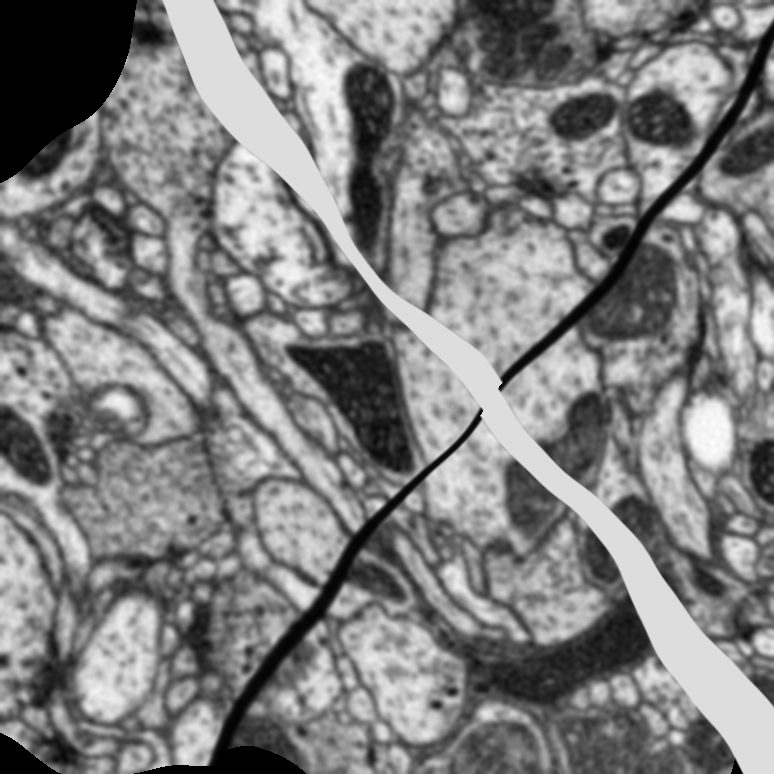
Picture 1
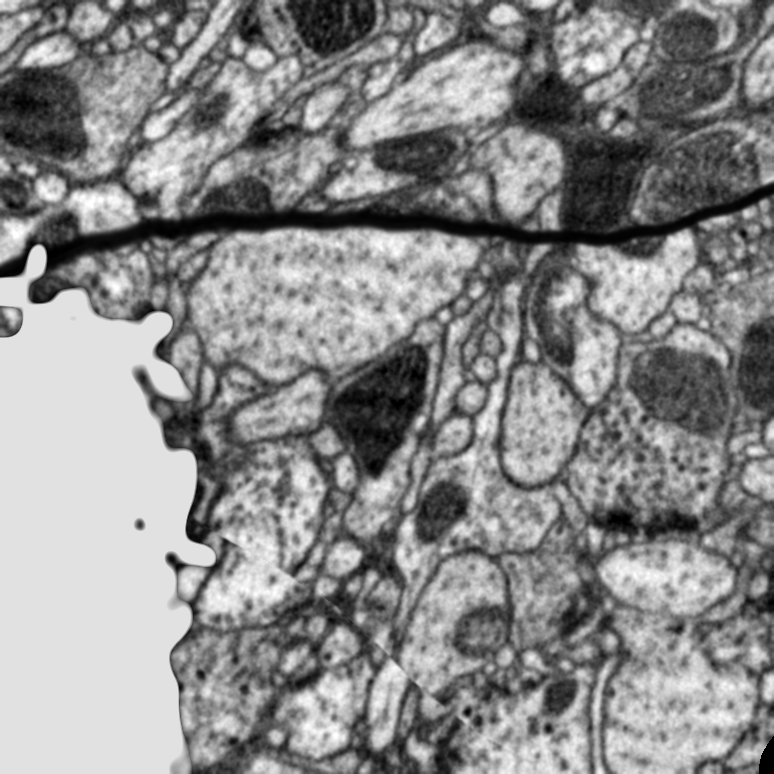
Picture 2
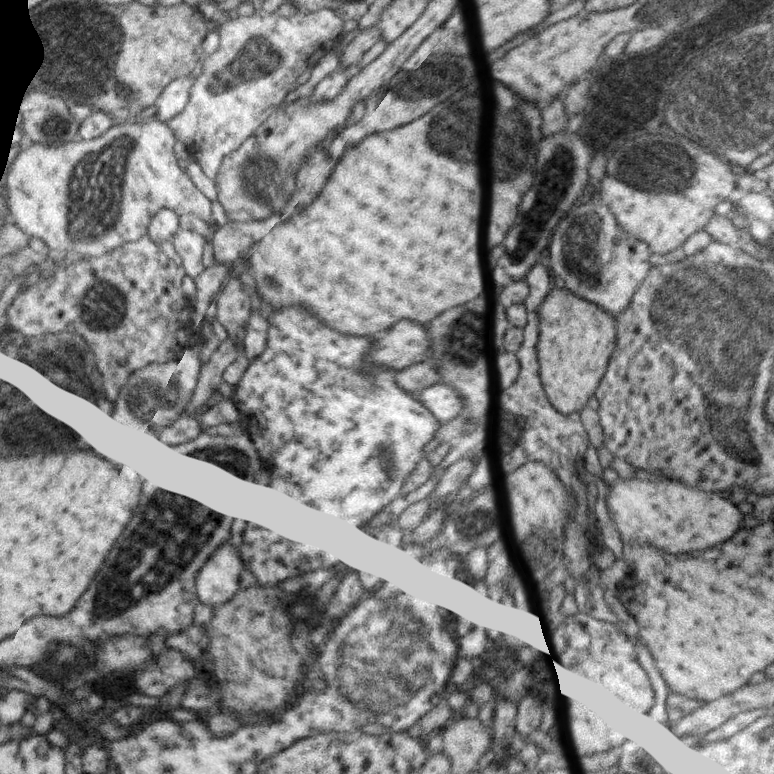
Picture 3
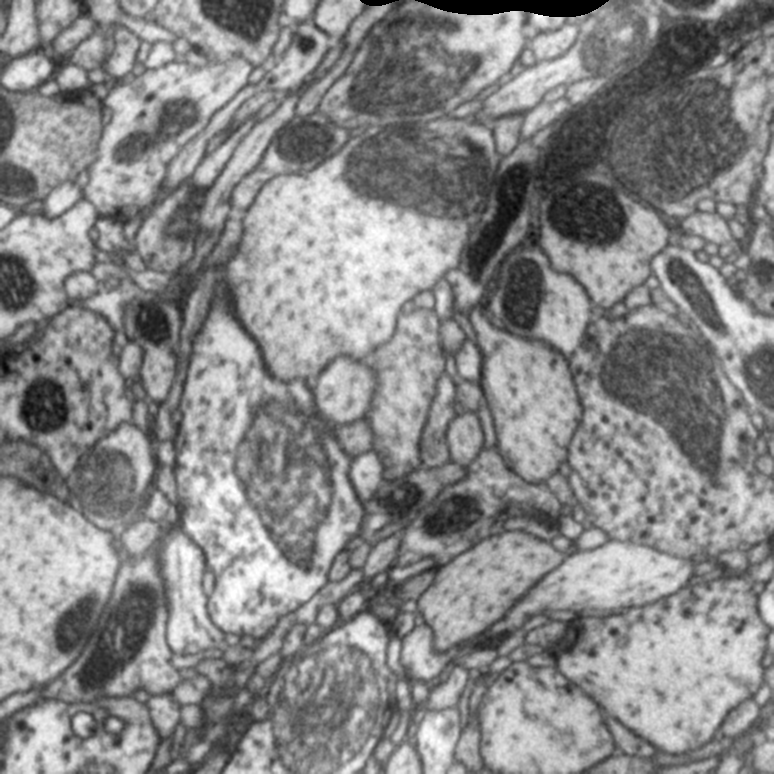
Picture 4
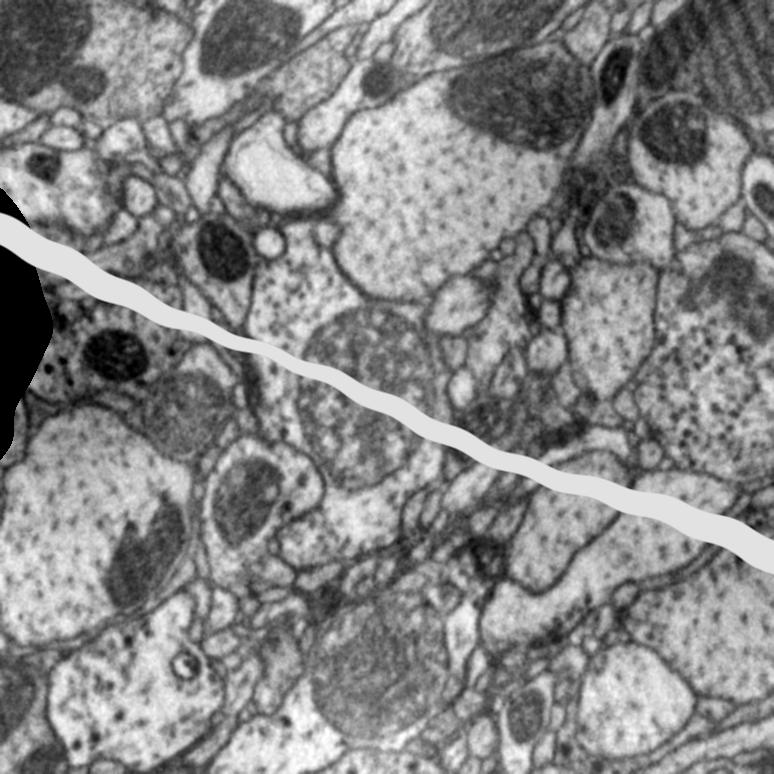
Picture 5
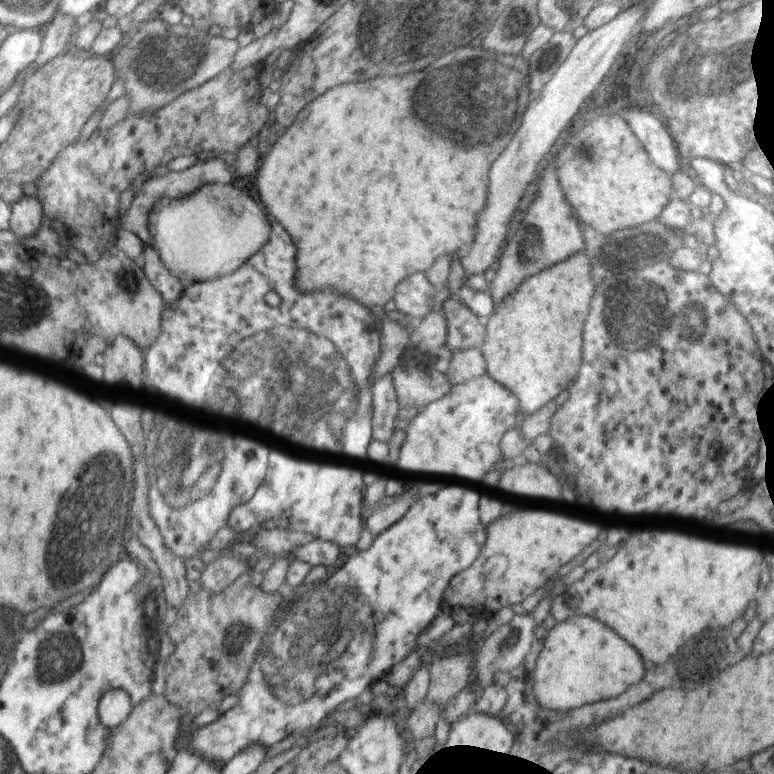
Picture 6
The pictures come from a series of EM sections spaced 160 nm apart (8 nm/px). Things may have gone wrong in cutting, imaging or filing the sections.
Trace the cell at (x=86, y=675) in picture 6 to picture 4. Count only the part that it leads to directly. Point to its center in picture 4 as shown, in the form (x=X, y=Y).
(x=44, y=760)

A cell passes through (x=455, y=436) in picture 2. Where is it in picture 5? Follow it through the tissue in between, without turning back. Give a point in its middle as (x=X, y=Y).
(x=547, y=351)

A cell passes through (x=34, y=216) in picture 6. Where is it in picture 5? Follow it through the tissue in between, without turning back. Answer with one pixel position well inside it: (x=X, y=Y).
(x=139, y=198)

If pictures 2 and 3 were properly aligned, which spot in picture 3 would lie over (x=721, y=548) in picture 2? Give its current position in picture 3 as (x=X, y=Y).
(x=739, y=484)

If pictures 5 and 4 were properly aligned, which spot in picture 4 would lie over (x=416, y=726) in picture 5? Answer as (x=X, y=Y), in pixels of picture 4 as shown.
(x=360, y=759)

